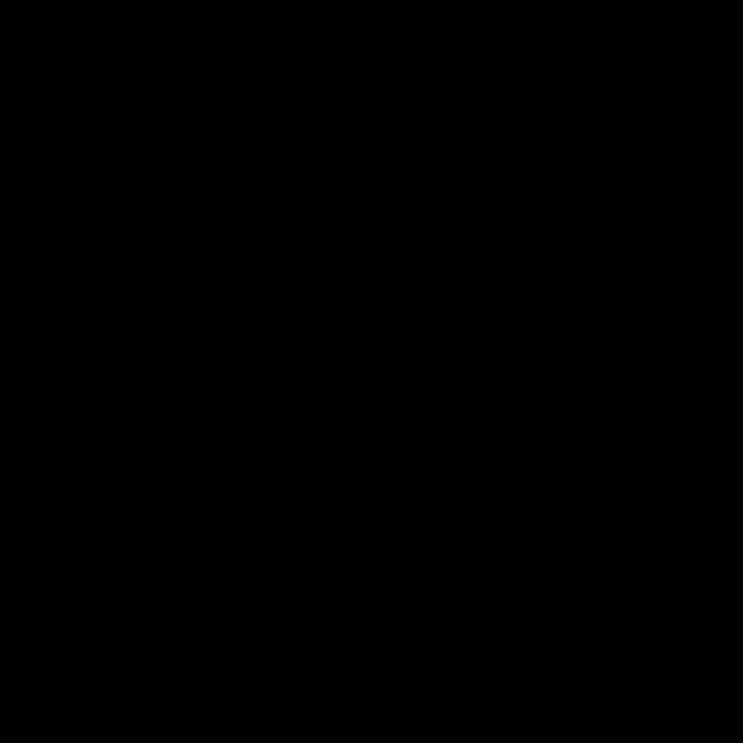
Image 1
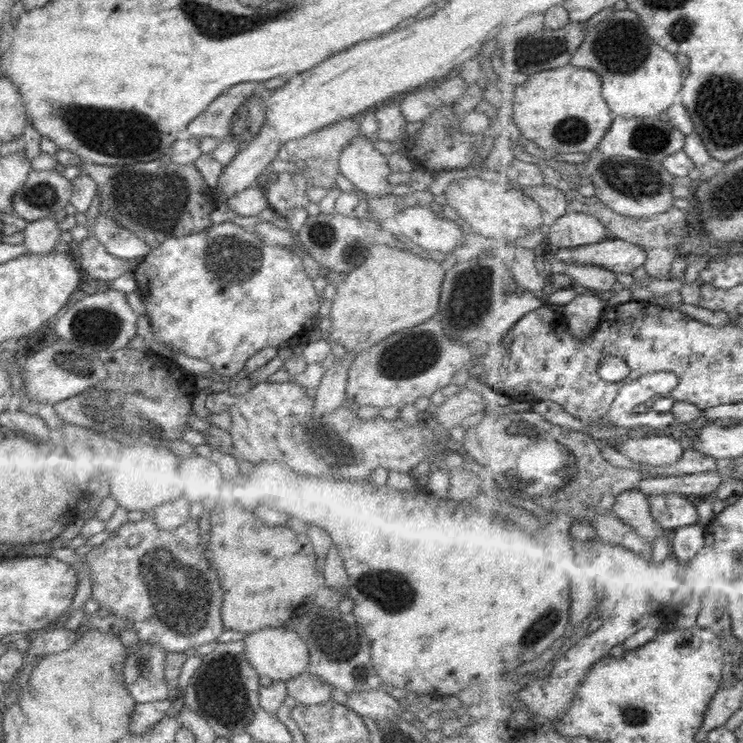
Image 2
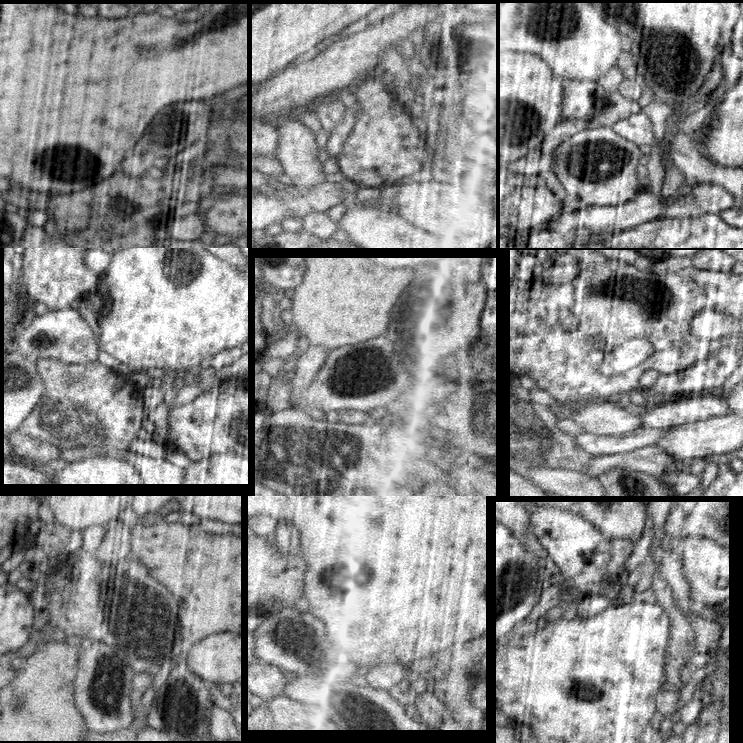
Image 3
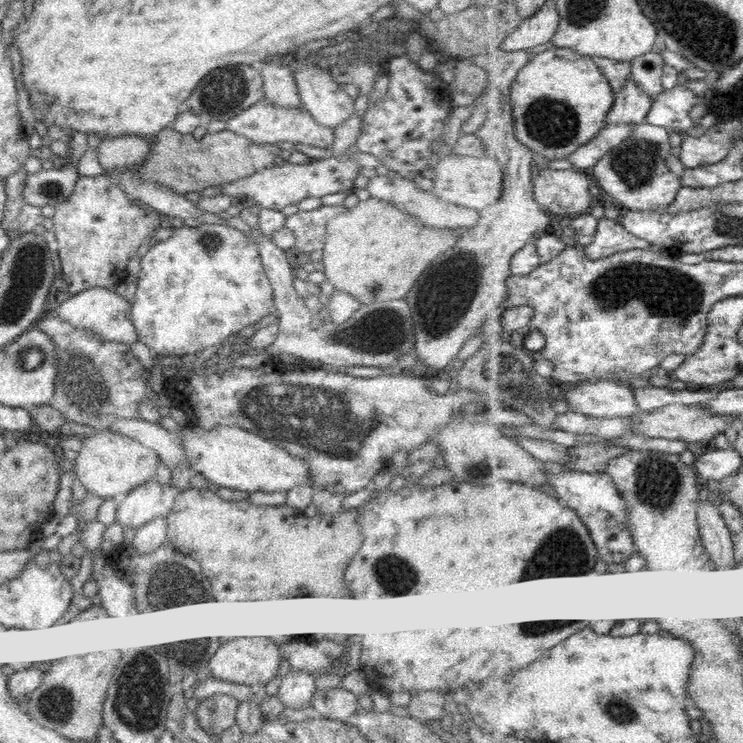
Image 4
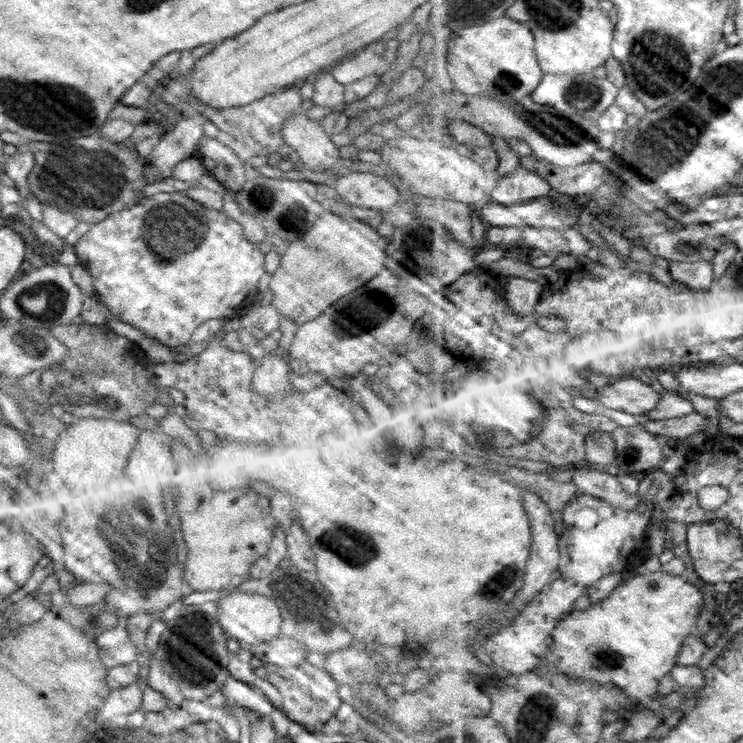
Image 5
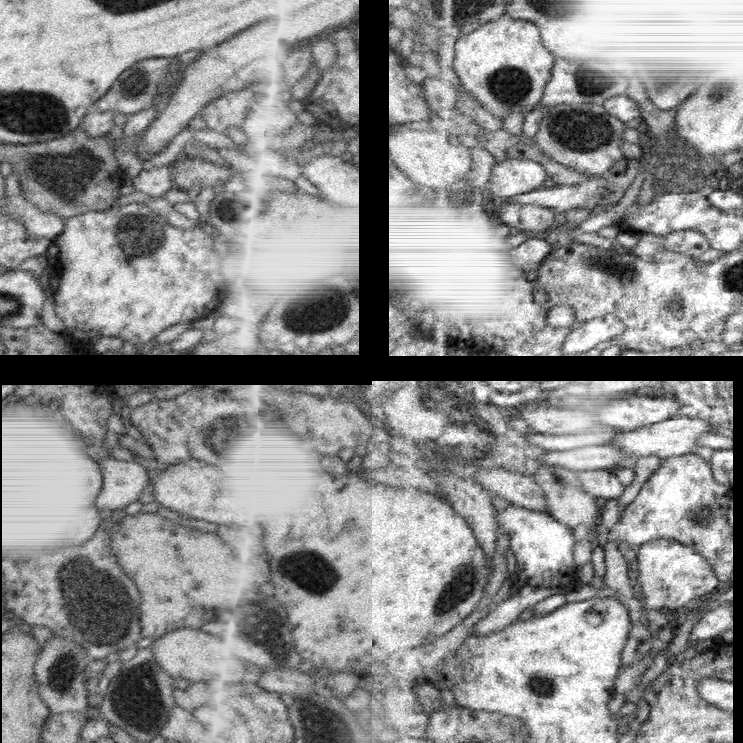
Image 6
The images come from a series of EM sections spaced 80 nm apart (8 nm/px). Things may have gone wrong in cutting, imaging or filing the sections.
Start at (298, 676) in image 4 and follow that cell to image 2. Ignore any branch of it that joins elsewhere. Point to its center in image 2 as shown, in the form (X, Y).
(306, 690)

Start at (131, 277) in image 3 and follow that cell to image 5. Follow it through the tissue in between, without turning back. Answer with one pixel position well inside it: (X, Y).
(165, 266)

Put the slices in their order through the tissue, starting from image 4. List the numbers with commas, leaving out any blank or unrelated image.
4, 3, 6, 2, 5

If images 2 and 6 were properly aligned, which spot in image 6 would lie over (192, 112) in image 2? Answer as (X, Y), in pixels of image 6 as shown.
(99, 89)

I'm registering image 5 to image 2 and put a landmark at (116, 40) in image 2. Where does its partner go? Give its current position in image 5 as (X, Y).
(46, 16)

